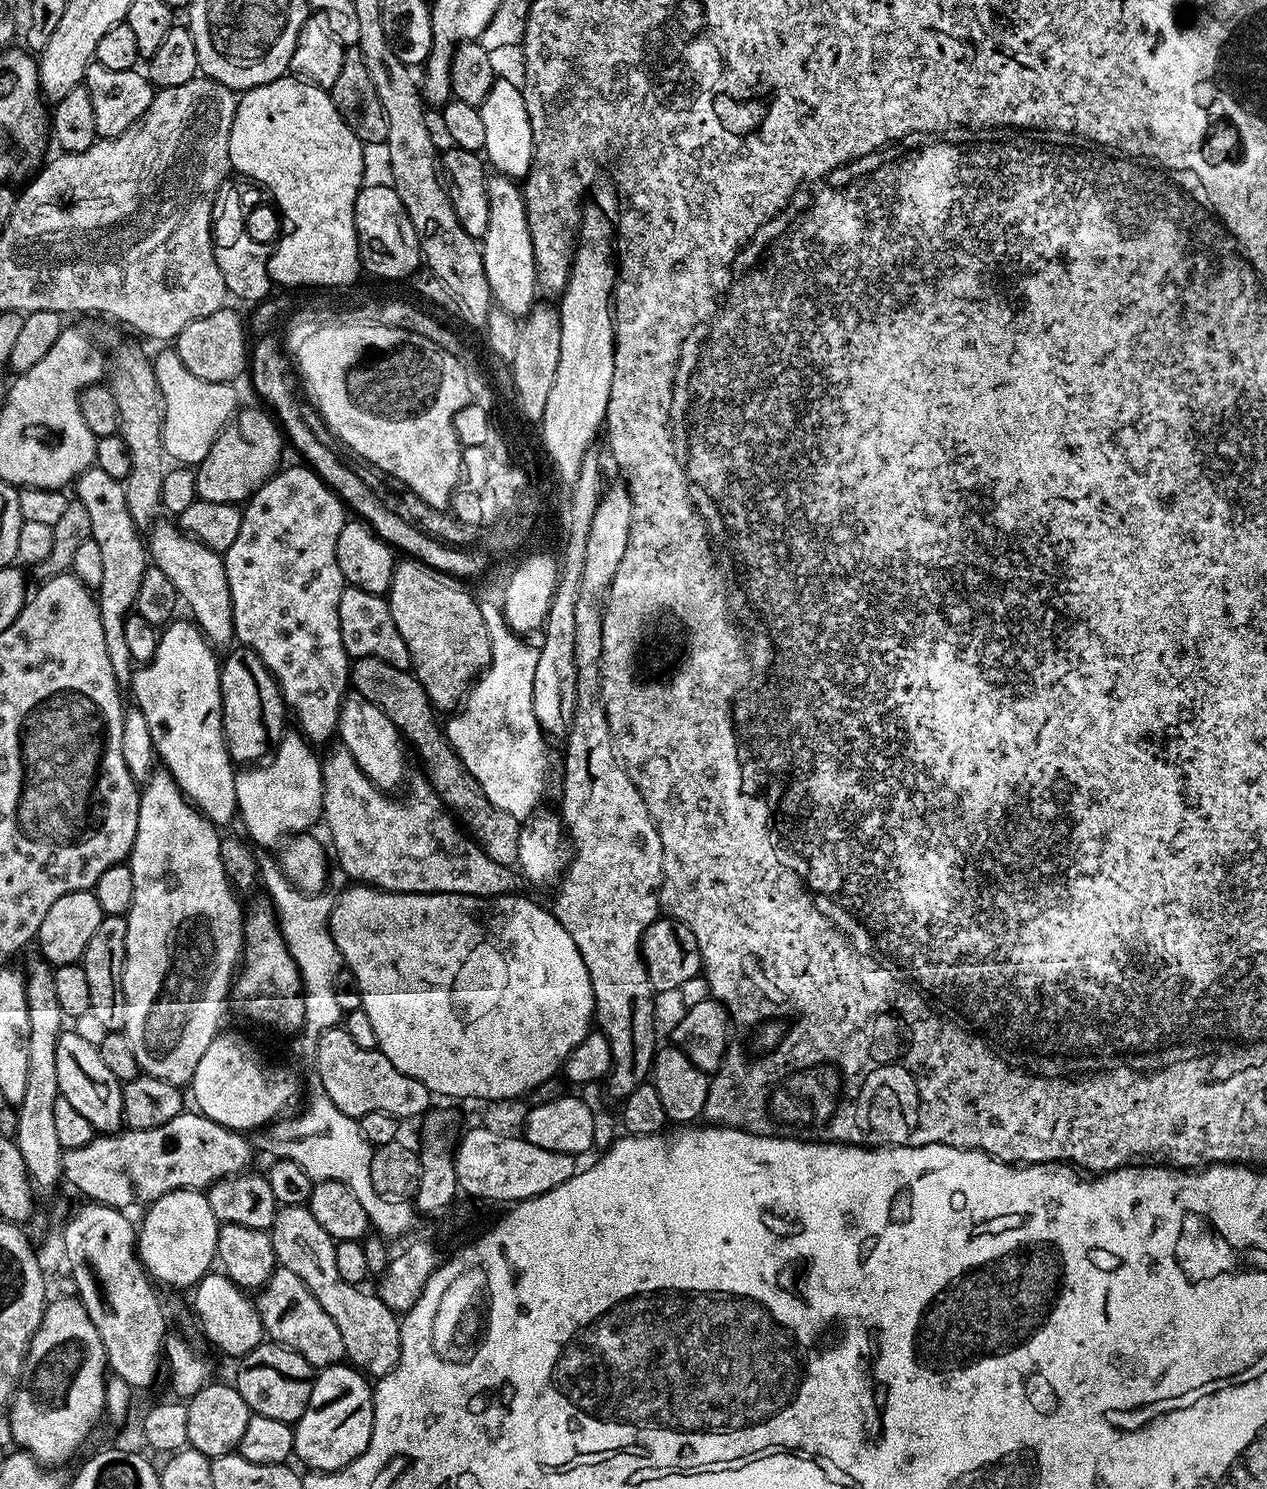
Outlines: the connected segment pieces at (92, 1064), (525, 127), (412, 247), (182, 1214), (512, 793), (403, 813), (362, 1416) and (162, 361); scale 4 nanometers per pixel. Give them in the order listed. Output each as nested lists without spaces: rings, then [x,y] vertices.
[[[65,1030],[58,1038],[58,1055],[54,1057],[58,1065],[58,1086],[60,1095],[78,1109],[90,1126],[100,1134],[115,1134],[124,1124],[122,1106],[122,1084],[110,1074],[106,1062],[102,1062],[97,1045],[86,1042],[75,1030]]]
[[[496,79],[490,86],[490,94],[486,94],[486,98],[480,103],[479,110],[486,129],[486,146],[483,155],[487,163],[502,176],[513,178],[527,176],[528,171],[532,169],[534,142],[530,130],[530,114],[526,114],[522,88]]]
[[[365,183],[360,189],[358,198],[354,202],[354,226],[356,227],[356,245],[360,251],[360,263],[365,273],[369,272],[374,278],[382,280],[386,276],[401,276],[419,269],[422,264],[418,234],[414,234],[414,225],[406,214],[406,206],[402,206],[402,198],[387,183]]]
[[[183,1188],[162,1194],[147,1205],[148,1213],[144,1221],[138,1224],[136,1237],[136,1254],[149,1277],[157,1285],[169,1284],[172,1288],[188,1288],[200,1283],[200,1280],[213,1267],[216,1260],[216,1239],[218,1238],[218,1221],[214,1218],[214,1210],[210,1210],[210,1202],[203,1191],[195,1188]]]
[[[484,600],[480,609],[486,630],[490,634],[492,660],[468,689],[462,707],[449,715],[453,716],[449,718],[448,724],[443,725],[443,730],[466,770],[470,770],[478,786],[482,786],[482,794],[486,794],[486,798],[490,798],[490,802],[498,806],[498,810],[506,810],[506,814],[514,814],[518,818],[528,818],[541,807],[539,804],[543,802],[544,791],[548,788],[549,741],[538,726],[538,718],[534,718],[534,669],[538,667],[540,649],[535,643],[527,644],[524,641],[527,639],[521,638],[508,627],[497,601]]]
[[[343,746],[322,760],[324,769],[323,823],[328,823],[332,844],[336,847],[336,860],[349,876],[349,881],[381,888],[384,892],[453,892],[467,896],[507,896],[515,893],[521,877],[509,865],[499,864],[481,850],[480,845],[454,819],[438,794],[428,783],[428,777],[417,774],[407,781],[408,797],[404,804],[389,798],[362,772],[358,762]]]
[[[348,1362],[332,1364],[329,1368],[319,1369],[315,1373],[310,1398],[302,1418],[294,1425],[294,1446],[292,1447],[295,1459],[305,1464],[305,1469],[314,1472],[340,1472],[354,1458],[358,1458],[366,1450],[370,1442],[370,1434],[374,1426],[374,1402],[372,1401],[373,1385],[369,1377],[359,1368]]]
[[[164,346],[157,356],[151,357],[152,369],[158,382],[160,402],[164,406],[162,418],[162,442],[164,454],[169,461],[180,466],[195,466],[210,454],[210,446],[214,446],[214,438],[228,425],[228,421],[236,415],[236,392],[231,383],[206,382],[206,378],[198,378],[182,366],[182,358],[178,358],[175,347]]]

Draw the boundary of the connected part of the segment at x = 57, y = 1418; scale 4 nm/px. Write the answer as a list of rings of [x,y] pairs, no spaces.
[[[80,1299],[56,1300],[47,1305],[44,1317],[28,1347],[24,1359],[24,1375],[20,1389],[10,1405],[12,1414],[8,1418],[8,1428],[16,1439],[15,1447],[28,1452],[38,1463],[45,1466],[64,1464],[84,1443],[96,1428],[96,1423],[105,1415],[106,1373],[109,1371],[108,1354],[98,1334],[98,1326],[86,1312]]]

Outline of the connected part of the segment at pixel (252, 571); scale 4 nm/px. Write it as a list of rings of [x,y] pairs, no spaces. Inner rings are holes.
[[[311,467],[288,468],[277,471],[266,483],[252,495],[252,499],[243,505],[242,526],[238,526],[238,538],[230,545],[230,550],[222,553],[226,566],[226,582],[230,582],[230,602],[234,616],[234,640],[237,645],[254,650],[258,658],[270,670],[275,678],[280,692],[284,695],[284,703],[287,711],[296,719],[295,727],[301,736],[313,745],[321,746],[328,739],[337,735],[339,722],[339,710],[343,704],[346,693],[350,688],[350,657],[342,646],[342,630],[338,630],[338,598],[342,598],[342,590],[346,587],[344,575],[338,566],[338,534],[342,534],[342,526],[346,523],[346,509],[344,501],[312,471]]]

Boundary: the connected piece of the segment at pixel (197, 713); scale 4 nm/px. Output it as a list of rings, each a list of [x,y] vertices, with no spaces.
[[[191,619],[175,621],[177,632],[163,633],[160,645],[156,647],[154,658],[147,664],[137,667],[132,676],[132,696],[136,699],[135,707],[145,716],[153,738],[153,750],[169,775],[176,780],[191,803],[200,809],[200,813],[212,824],[223,826],[237,815],[236,795],[234,794],[234,761],[228,755],[224,744],[222,726],[222,694],[220,693],[220,664],[204,633],[193,630]]]

